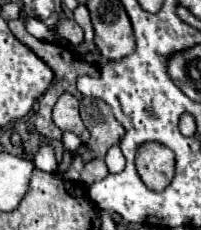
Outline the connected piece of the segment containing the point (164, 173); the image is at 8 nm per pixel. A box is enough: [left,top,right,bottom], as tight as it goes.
[136,142,174,192]

